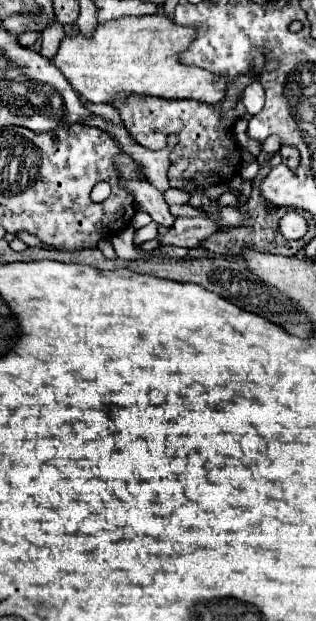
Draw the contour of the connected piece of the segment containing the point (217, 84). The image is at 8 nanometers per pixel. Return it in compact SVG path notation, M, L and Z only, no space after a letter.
M123 16L111 22L99 22L93 36L85 36L81 30L65 34L51 64L57 64L69 84L89 102L113 104L113 96L125 92L217 104L225 94L225 78L177 62L179 52L191 40L193 30L189 26L173 26L165 16Z

